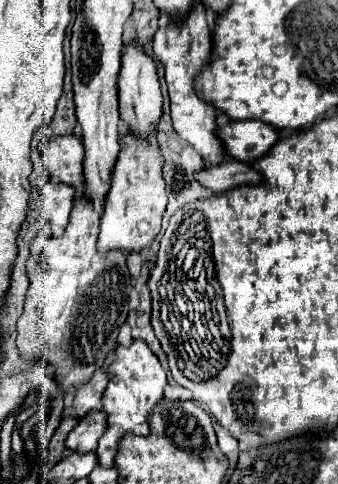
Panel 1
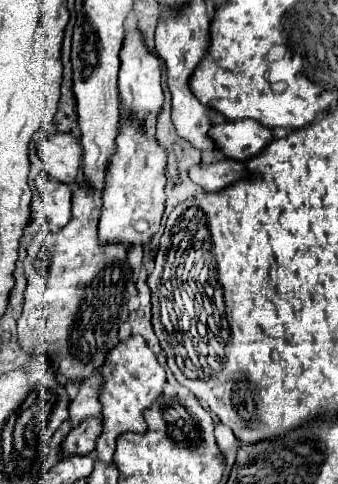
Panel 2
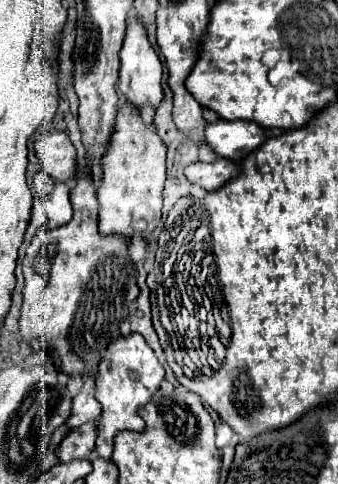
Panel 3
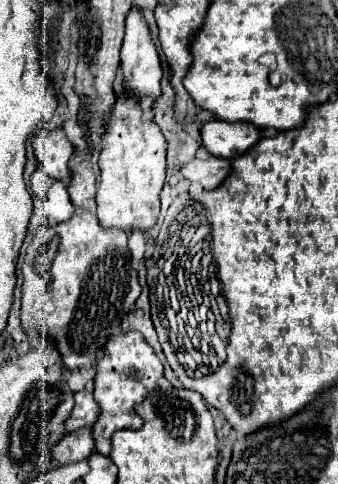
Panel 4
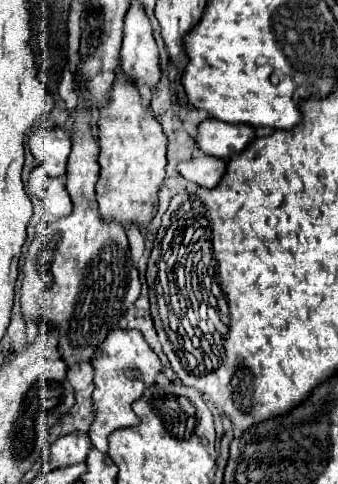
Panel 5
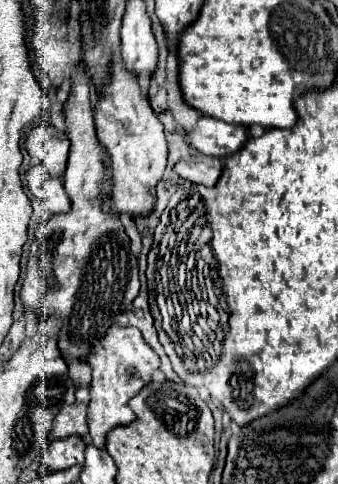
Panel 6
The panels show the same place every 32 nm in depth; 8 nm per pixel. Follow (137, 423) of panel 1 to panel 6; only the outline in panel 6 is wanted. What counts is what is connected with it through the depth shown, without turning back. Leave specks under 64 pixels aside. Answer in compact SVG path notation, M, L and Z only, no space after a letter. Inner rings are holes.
M114 324L92 346L92 352L88 354L88 366L92 368L88 430L90 430L90 438L92 438L94 446L104 450L104 440L106 440L108 430L130 424L136 418L128 406L128 400L134 394L138 394L146 382L152 380L152 370L160 366L160 358L146 344L146 340L142 338L138 328Z

